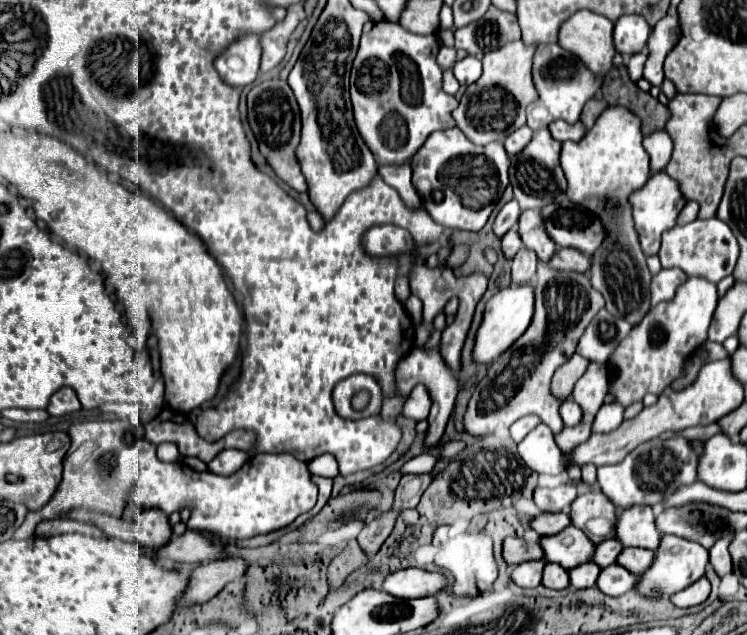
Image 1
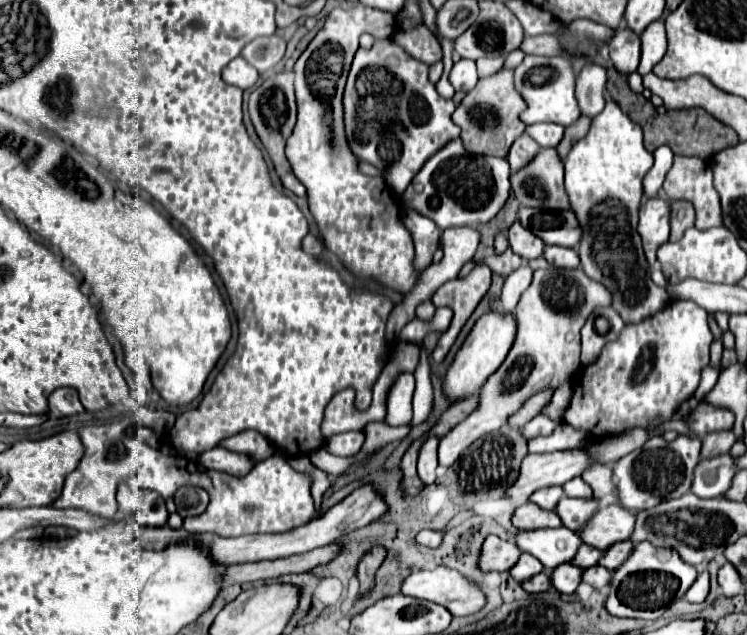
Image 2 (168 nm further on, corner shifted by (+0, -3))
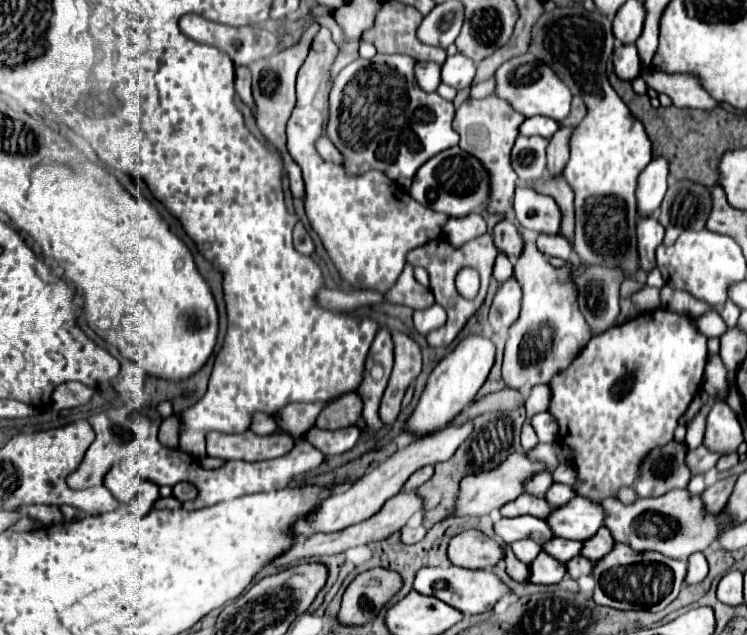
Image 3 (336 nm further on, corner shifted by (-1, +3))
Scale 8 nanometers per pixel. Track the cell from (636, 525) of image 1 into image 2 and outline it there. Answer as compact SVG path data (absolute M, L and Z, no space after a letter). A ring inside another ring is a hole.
M607 505L599 507L595 515L577 531L577 535L583 543L605 551L605 547L611 547L621 539L629 539L633 533L633 521L633 511L623 509L621 505Z

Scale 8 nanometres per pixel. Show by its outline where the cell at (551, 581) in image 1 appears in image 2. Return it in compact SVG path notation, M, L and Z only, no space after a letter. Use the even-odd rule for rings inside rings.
M547 573L533 575L531 579L523 581L521 587L523 587L527 593L543 593L543 591L547 591L547 589L551 587L551 583L549 583L549 575L547 575Z

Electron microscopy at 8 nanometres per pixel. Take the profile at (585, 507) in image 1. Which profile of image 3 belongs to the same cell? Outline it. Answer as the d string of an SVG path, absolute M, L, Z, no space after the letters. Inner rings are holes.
M554 483L548 493L546 493L546 501L552 505L552 507L562 507L566 505L570 499L574 499L574 491L562 483Z

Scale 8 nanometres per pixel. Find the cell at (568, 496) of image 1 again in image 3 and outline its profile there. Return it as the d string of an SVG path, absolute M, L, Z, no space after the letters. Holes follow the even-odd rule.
M538 473L536 477L532 477L526 483L526 493L536 495L536 497L544 497L548 493L548 489L550 489L550 483L554 483L550 473Z

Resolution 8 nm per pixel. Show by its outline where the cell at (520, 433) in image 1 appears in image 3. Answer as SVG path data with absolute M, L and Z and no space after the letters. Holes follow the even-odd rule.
M548 411L534 415L532 427L534 427L540 443L554 443L558 437L558 421L554 421L554 417Z

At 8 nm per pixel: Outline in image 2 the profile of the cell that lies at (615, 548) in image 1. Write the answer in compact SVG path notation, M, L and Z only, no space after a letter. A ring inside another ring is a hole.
M581 545L579 549L577 549L577 555L571 559L571 563L573 565L577 565L577 567L591 567L591 565L597 565L597 561L599 561L599 557L603 555L603 551L599 551L599 549L595 549L595 547L589 547L589 545Z

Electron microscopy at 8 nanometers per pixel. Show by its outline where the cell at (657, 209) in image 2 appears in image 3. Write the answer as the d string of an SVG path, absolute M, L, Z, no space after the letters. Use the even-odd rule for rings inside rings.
M640 217L638 221L638 251L640 251L640 267L650 271L656 267L654 251L664 239L664 227L656 221L656 217Z

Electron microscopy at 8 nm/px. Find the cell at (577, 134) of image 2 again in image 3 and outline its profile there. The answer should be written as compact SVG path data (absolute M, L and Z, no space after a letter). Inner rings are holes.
M560 127L548 143L548 173L560 175L570 155L570 137L574 127Z

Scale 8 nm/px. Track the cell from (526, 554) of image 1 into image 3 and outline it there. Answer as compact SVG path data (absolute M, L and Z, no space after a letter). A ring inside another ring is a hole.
M478 529L456 535L448 545L448 559L466 569L488 569L502 561L504 545Z

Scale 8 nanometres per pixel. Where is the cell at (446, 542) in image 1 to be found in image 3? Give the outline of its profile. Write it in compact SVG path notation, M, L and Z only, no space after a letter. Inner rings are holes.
M420 525L420 527L402 527L402 541L404 543L418 543L420 539L424 539L426 535L426 529Z

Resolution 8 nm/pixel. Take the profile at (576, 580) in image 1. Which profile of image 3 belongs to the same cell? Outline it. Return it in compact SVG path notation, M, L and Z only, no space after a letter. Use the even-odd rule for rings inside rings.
M542 551L530 565L530 583L542 583L542 585L552 585L552 583L560 583L564 579L566 565L562 565L560 561L554 561L554 557L550 557L546 551Z

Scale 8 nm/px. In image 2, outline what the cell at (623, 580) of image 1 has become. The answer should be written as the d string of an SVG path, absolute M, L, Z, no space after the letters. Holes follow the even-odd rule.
M593 565L593 567L583 569L581 579L583 579L583 583L593 585L595 589L603 589L603 587L607 587L607 583L611 579L611 571L605 569L605 567L601 567L601 565Z

